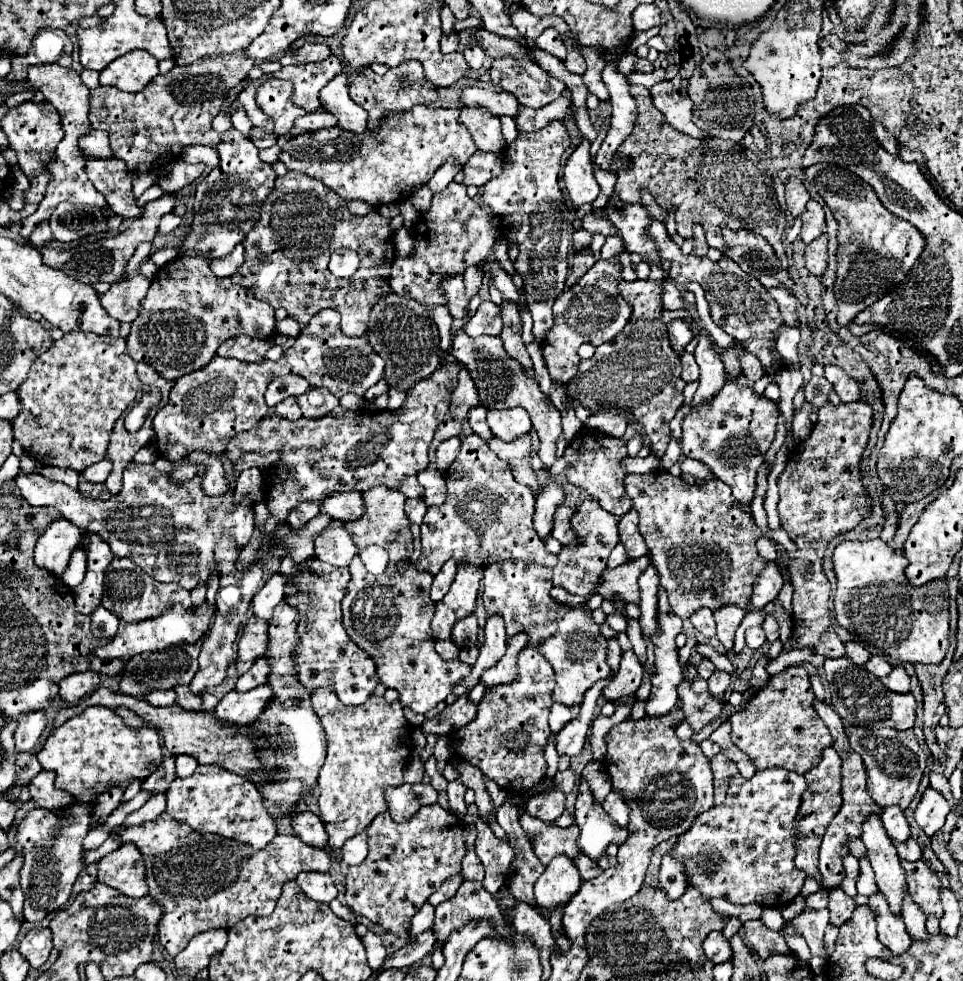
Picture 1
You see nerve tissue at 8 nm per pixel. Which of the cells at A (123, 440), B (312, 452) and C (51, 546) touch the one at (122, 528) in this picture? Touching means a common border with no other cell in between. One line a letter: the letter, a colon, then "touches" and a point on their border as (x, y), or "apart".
A: touches (121, 481)
B: touches (228, 457)
C: touches (71, 522)

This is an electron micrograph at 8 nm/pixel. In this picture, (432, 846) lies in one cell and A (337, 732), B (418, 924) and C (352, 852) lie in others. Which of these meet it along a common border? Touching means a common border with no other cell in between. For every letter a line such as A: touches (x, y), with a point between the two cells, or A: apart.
A: touches (375, 817)
B: touches (412, 919)
C: touches (367, 852)

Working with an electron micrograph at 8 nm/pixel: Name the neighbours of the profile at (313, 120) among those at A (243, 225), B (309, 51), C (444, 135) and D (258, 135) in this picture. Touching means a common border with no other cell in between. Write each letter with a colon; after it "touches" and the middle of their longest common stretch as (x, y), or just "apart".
A: apart
B: apart
C: touches (321, 128)
D: apart

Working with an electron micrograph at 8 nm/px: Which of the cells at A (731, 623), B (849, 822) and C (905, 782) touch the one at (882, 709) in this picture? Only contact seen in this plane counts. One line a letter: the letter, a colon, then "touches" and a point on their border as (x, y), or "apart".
A: apart
B: touches (836, 712)
C: touches (878, 727)

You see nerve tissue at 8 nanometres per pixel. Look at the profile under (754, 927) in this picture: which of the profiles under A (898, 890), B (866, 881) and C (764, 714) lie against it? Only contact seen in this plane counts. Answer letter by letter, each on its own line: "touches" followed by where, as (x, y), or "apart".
A: apart
B: apart
C: apart

